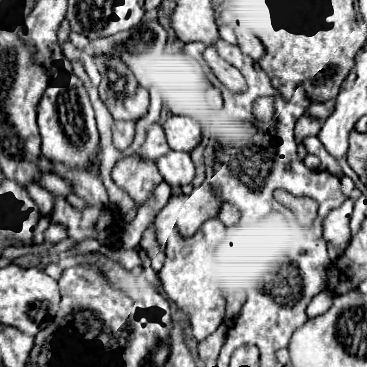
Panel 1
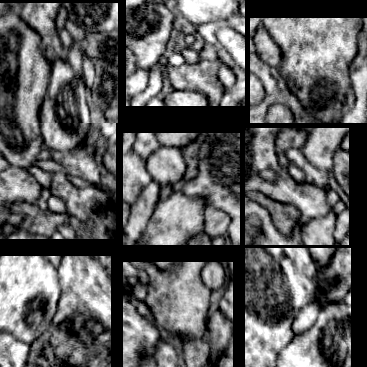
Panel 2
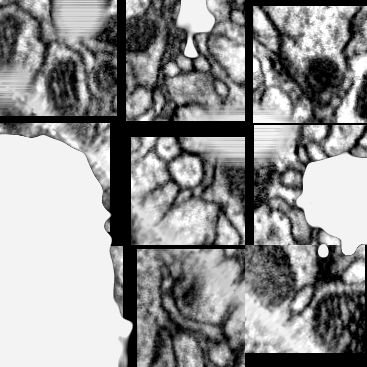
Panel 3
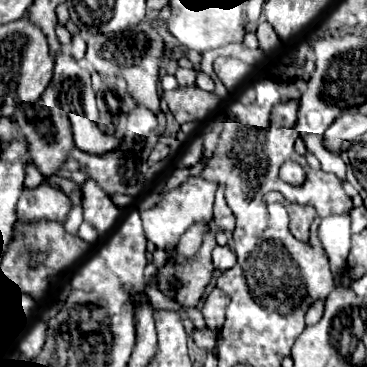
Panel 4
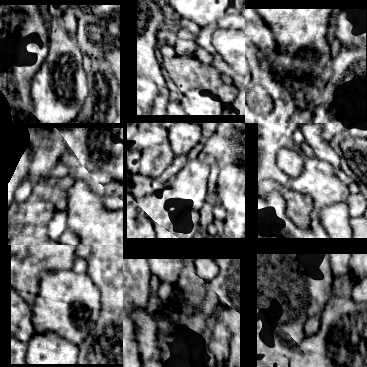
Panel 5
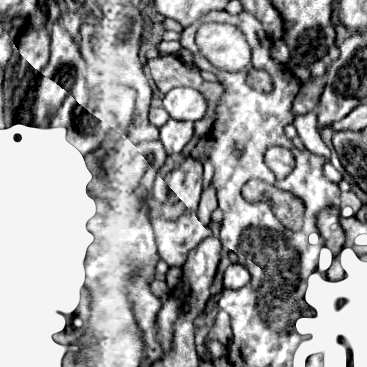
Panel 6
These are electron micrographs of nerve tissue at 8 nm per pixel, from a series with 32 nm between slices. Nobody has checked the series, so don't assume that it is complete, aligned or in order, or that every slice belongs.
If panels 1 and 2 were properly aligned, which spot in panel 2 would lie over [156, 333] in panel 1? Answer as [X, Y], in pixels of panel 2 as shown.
[145, 358]

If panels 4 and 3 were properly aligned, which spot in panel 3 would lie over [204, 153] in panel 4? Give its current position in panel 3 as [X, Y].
[206, 172]

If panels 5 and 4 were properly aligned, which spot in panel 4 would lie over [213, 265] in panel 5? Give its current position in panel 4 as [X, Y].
[230, 255]

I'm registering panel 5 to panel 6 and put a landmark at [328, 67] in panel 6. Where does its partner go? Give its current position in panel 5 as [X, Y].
[320, 87]

